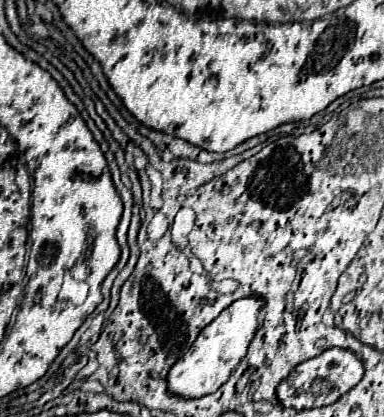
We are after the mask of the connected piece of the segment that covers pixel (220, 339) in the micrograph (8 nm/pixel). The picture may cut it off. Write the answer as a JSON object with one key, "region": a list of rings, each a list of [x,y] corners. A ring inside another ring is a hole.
{"region":[[[241,298],[233,302],[227,310],[223,310],[195,340],[195,344],[187,350],[181,362],[175,362],[167,374],[167,388],[171,394],[181,398],[201,398],[217,392],[237,368],[237,364],[247,354],[247,348],[259,326],[259,312],[263,300],[261,298]]]}

